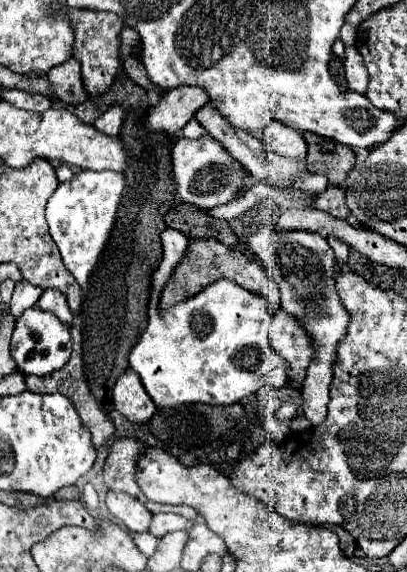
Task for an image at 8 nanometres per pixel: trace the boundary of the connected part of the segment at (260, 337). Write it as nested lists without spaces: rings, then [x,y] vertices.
[[[176,229],[162,231],[160,239],[164,253],[152,279],[148,327],[130,351],[130,367],[140,375],[154,403],[158,407],[178,403],[232,405],[264,385],[284,387],[288,365],[268,343],[272,315],[264,295],[252,293],[230,279],[218,279],[170,309],[158,307],[164,287],[184,259],[190,243],[190,239]]]

